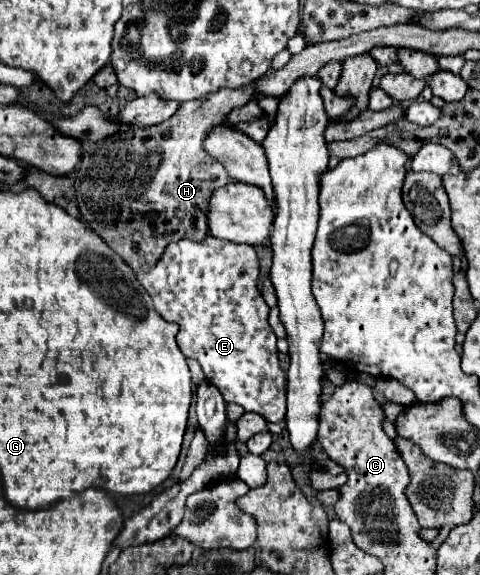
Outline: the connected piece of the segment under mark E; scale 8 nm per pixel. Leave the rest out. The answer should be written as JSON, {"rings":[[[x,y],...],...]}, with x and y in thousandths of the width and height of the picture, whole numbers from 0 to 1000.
{"rings":[[[429,414],[429,421],[371,417],[346,428],[338,449],[313,470],[283,473],[288,490],[313,511],[329,546],[346,560],[375,567],[367,595],[383,619],[417,630],[429,661],[442,664],[467,689],[471,699],[500,703],[513,717],[533,717],[558,734],[588,734],[596,723],[596,678],[592,643],[579,630],[575,584],[558,567],[558,532],[538,508],[538,445],[517,424],[463,421]]]}

